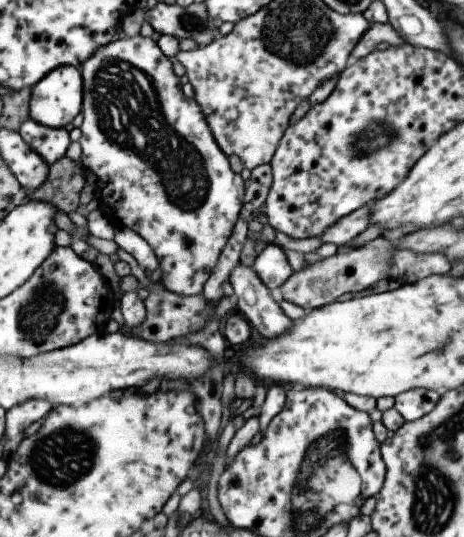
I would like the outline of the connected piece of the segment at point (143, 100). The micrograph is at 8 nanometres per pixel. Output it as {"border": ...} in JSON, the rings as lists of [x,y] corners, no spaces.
{"border":[[[120,34],[107,46],[97,48],[91,58],[87,58],[83,64],[78,66],[78,70],[83,78],[82,113],[84,118],[80,127],[82,135],[78,140],[82,150],[81,163],[84,169],[95,174],[97,182],[105,184],[98,199],[98,210],[102,211],[107,218],[112,219],[116,224],[137,232],[151,246],[162,272],[160,281],[165,290],[186,297],[201,294],[207,279],[217,266],[217,261],[221,252],[223,252],[223,248],[225,248],[225,244],[229,242],[229,238],[233,234],[237,220],[239,220],[239,213],[245,196],[245,181],[241,174],[235,173],[231,169],[228,156],[223,154],[215,138],[213,138],[213,132],[207,124],[207,118],[205,118],[201,106],[197,104],[195,98],[190,100],[185,97],[179,81],[180,78],[175,75],[173,68],[171,68],[171,60],[159,49],[157,41],[142,35],[129,38]]]}

